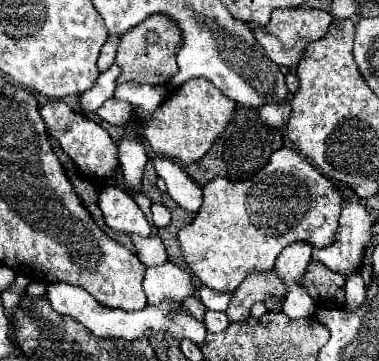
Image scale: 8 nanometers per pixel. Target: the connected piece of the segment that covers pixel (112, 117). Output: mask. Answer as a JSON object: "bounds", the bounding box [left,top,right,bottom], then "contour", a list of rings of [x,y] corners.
{"bounds":[96,98,128,126],"contour":[[[116,98],[104,102],[104,106],[100,106],[96,114],[108,124],[124,126],[124,122],[128,122],[128,106],[124,106],[124,102],[116,102]]]}

